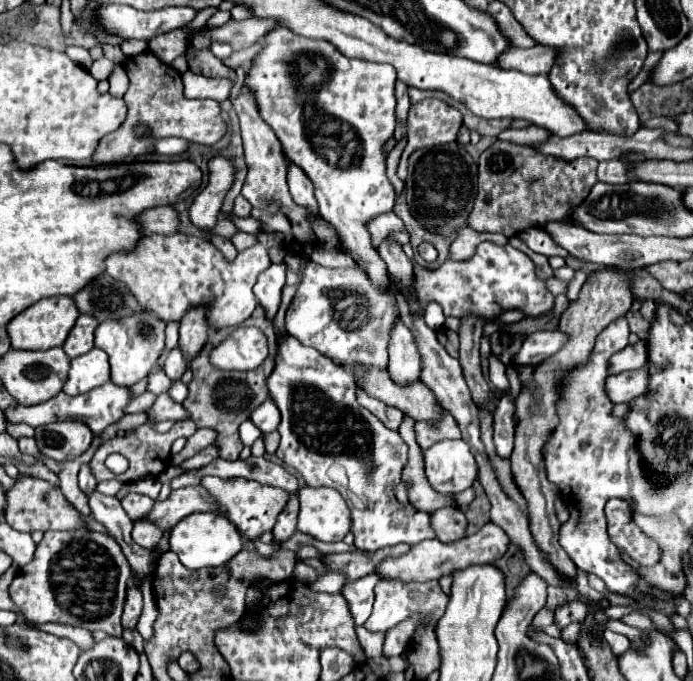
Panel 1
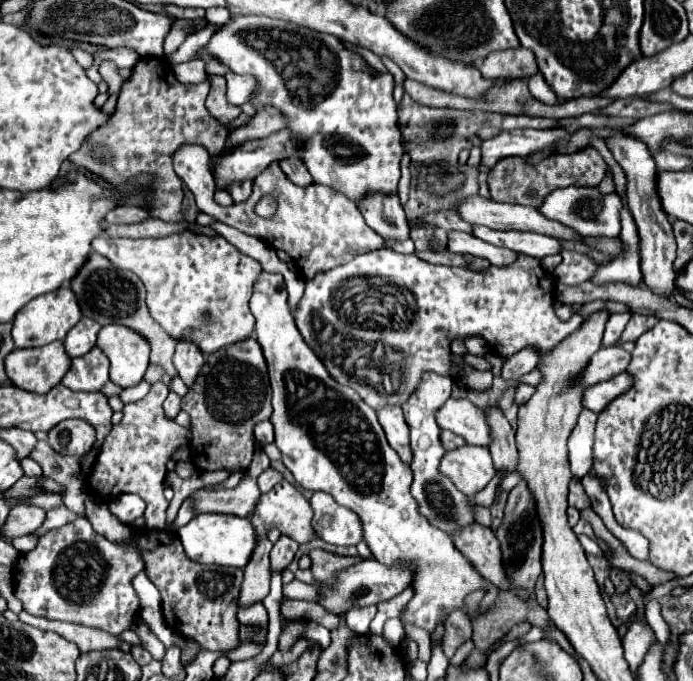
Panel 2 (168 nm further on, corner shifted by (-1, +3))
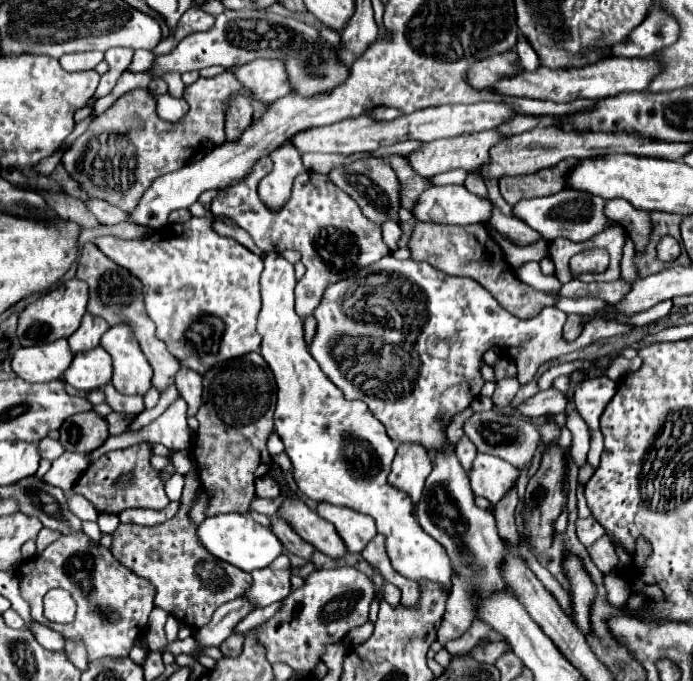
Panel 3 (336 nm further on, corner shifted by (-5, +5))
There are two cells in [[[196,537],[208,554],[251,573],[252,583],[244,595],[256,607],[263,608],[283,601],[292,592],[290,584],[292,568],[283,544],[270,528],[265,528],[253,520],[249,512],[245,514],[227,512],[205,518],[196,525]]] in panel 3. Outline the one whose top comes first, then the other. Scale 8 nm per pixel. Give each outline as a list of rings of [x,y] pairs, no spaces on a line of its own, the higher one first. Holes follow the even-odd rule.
[[[227,512],[205,518],[203,522],[196,525],[196,537],[208,554],[247,573],[269,566],[275,558],[285,552],[283,544],[270,528],[265,528],[253,520],[249,512],[245,514]]]
[[[284,552],[269,566],[251,572],[252,583],[244,593],[245,597],[258,608],[285,600],[292,592],[292,568],[289,561],[289,556]]]

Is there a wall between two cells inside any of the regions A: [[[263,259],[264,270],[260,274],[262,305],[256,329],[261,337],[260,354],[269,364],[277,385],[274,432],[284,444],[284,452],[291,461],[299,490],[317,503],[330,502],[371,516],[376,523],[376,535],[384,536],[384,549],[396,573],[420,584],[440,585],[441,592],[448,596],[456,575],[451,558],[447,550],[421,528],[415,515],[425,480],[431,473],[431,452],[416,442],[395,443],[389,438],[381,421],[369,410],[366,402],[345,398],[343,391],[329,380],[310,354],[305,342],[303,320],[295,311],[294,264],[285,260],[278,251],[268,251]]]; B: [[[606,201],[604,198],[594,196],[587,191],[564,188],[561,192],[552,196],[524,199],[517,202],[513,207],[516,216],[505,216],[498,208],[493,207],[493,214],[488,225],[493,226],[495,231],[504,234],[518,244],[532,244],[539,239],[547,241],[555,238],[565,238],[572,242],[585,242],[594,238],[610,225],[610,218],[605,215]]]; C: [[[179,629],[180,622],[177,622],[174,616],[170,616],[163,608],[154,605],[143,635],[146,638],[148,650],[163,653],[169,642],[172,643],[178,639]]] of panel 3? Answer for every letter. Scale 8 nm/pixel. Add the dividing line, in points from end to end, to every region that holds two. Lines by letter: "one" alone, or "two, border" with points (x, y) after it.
A: two, border (397, 443), (387, 480), (401, 489), (410, 498), (415, 507)
B: two, border (515, 217), (524, 221), (542, 238)
C: two, border (169, 614), (163, 627), (168, 642)

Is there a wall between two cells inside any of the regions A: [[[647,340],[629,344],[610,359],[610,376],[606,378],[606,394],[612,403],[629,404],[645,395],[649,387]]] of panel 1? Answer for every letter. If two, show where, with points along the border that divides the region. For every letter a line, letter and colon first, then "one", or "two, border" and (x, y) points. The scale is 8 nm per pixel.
A: two, border (646, 368), (623, 370), (616, 374), (610, 374)

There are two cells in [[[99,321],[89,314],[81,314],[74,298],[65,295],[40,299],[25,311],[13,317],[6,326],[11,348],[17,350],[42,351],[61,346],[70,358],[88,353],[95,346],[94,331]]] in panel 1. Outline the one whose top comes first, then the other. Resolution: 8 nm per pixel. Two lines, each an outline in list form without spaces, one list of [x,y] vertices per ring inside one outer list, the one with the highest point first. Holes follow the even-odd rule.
[[[59,295],[40,299],[8,322],[6,330],[10,338],[11,348],[23,351],[42,351],[62,346],[79,315],[81,313],[77,309],[73,297]]]
[[[79,315],[61,346],[66,355],[70,358],[75,358],[91,351],[95,346],[94,331],[98,325],[99,321],[92,315]]]

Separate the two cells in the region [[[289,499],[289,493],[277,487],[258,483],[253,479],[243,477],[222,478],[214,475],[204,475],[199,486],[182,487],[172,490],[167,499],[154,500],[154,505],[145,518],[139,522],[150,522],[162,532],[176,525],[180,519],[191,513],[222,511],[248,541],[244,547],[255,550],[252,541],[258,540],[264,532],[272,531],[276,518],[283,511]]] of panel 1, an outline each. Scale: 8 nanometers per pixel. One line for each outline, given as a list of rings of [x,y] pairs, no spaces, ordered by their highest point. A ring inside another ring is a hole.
[[[204,475],[199,486],[205,487],[209,495],[225,507],[224,515],[248,540],[244,545],[248,550],[256,549],[252,544],[253,540],[258,540],[264,532],[272,531],[278,514],[283,511],[289,499],[289,493],[283,489],[263,485],[253,479],[243,477],[222,478]]]
[[[182,487],[172,490],[167,499],[154,500],[149,514],[138,521],[150,522],[164,532],[191,513],[213,512],[216,509],[225,512],[225,507],[213,499],[205,487]]]

